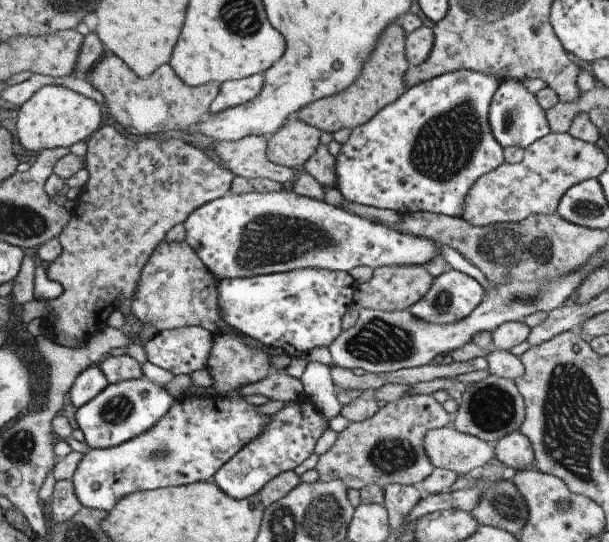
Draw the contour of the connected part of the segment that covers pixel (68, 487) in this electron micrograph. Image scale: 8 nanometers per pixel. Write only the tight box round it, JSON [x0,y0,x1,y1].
[49,479,82,524]

